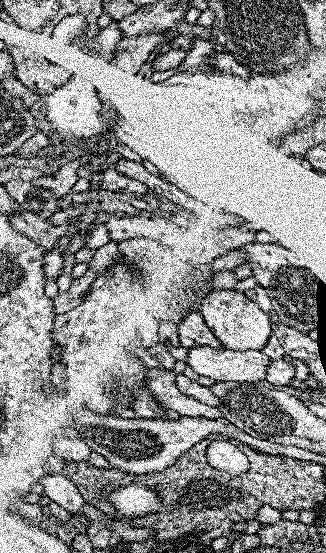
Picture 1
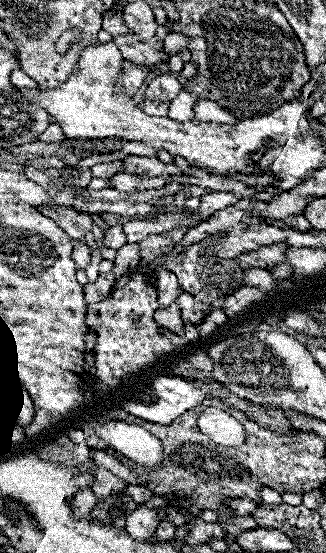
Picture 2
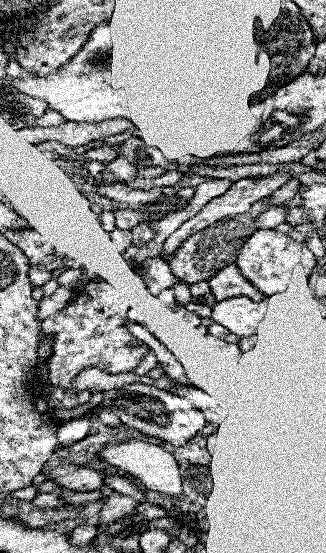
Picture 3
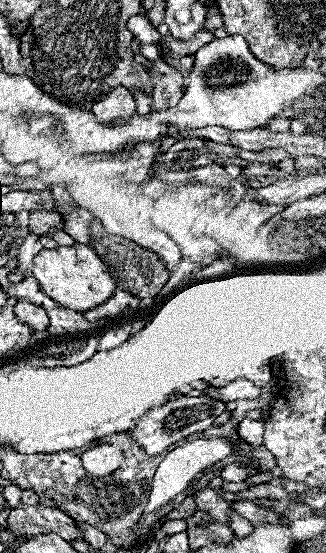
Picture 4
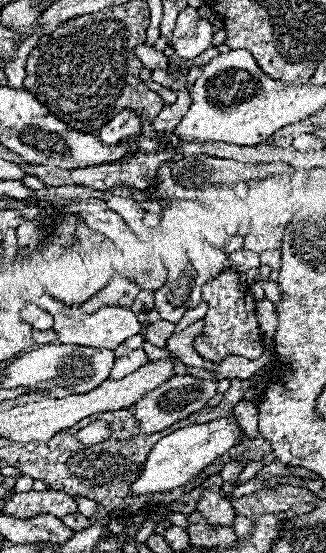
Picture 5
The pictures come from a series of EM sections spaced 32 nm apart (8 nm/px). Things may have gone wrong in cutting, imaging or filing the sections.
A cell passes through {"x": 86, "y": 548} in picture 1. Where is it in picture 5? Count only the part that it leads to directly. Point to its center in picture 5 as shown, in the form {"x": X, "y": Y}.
{"x": 243, "y": 527}

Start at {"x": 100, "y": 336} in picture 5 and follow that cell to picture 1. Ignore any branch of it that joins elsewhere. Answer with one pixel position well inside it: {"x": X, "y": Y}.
{"x": 233, "y": 366}

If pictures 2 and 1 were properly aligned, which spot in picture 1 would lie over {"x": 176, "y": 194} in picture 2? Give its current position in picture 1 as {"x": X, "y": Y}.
{"x": 160, "y": 206}

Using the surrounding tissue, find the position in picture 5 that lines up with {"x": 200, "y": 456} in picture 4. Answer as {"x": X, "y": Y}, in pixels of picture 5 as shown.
{"x": 198, "y": 447}

